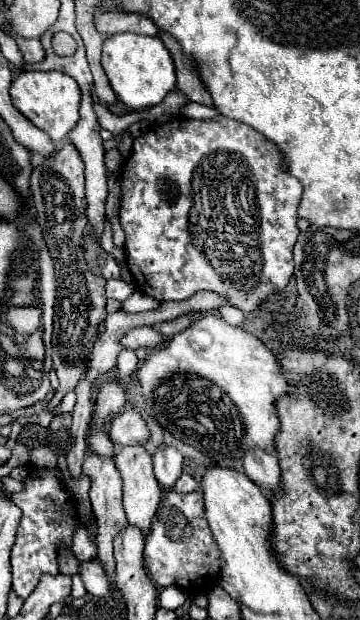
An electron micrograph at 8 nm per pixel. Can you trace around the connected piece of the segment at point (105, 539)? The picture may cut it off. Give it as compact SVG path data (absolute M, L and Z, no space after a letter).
M89 451L85 453L85 461L83 461L83 473L89 477L91 481L91 505L93 505L93 515L97 519L99 525L99 535L97 535L97 557L105 569L107 575L115 573L115 559L113 559L113 537L117 535L117 531L127 523L123 505L121 505L121 475L113 463L113 459L103 459L97 455L91 455Z

